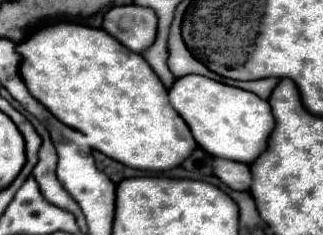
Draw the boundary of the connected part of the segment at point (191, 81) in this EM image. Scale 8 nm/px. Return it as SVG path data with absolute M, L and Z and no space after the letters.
M188 75L176 79L176 85L172 85L170 103L188 123L196 143L212 157L252 165L268 149L268 139L276 123L268 101L250 91L224 85L204 75Z

